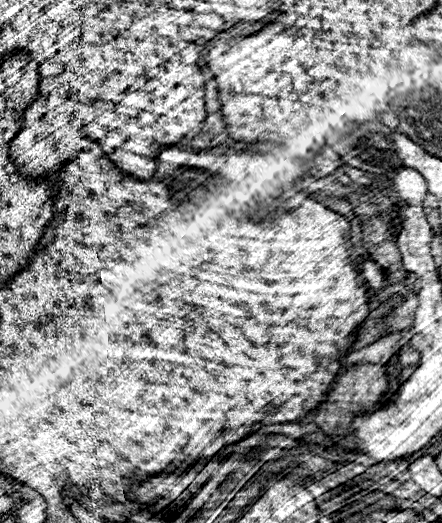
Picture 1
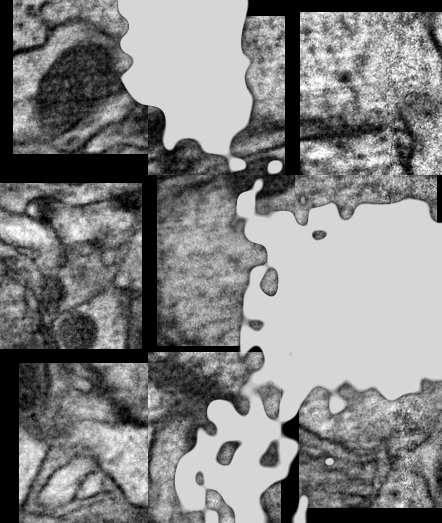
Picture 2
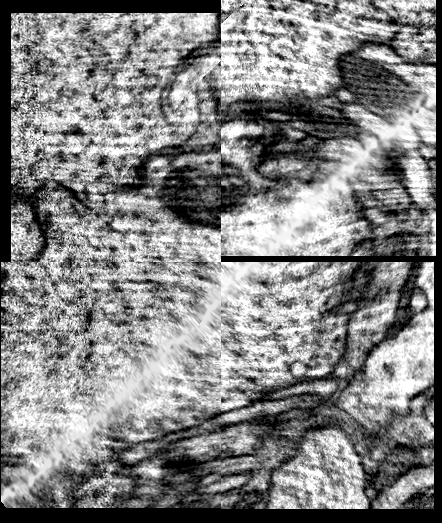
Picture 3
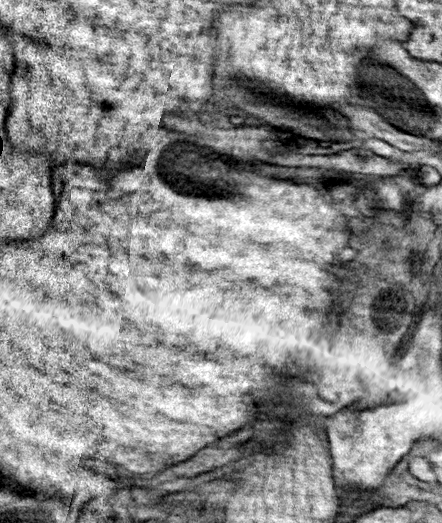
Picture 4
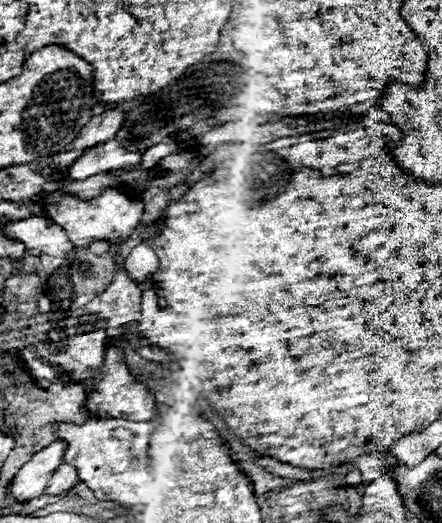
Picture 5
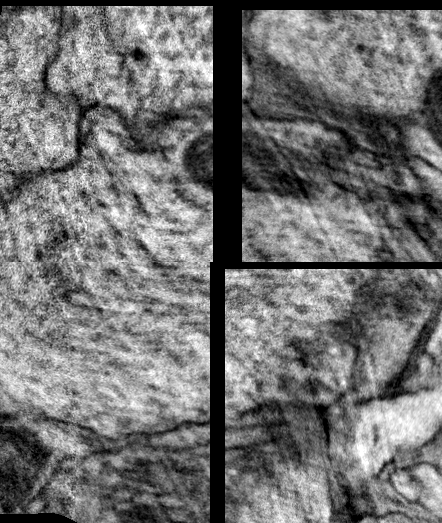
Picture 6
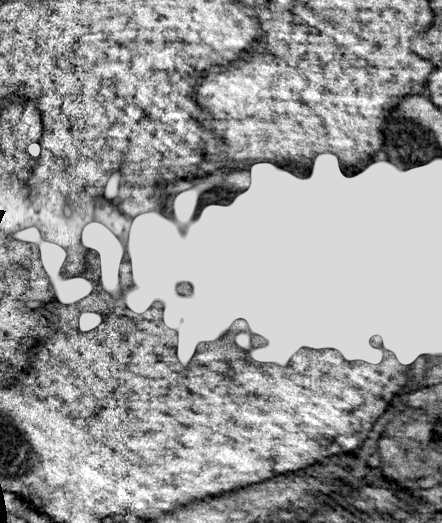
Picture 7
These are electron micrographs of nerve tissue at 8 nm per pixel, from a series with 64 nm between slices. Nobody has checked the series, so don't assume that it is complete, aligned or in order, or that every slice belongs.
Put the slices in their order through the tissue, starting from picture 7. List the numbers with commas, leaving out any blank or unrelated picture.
7, 1, 3, 6, 4, 2, 5

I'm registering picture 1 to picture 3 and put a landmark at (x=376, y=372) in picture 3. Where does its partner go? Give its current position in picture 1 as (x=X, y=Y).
(x=360, y=426)

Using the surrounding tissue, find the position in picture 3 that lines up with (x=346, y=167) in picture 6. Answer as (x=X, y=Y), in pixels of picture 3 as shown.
(x=275, y=154)

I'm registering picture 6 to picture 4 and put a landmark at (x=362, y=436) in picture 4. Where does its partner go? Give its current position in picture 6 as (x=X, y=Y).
(x=354, y=436)

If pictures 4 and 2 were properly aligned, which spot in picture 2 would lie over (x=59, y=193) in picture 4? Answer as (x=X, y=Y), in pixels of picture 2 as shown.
(x=403, y=157)

